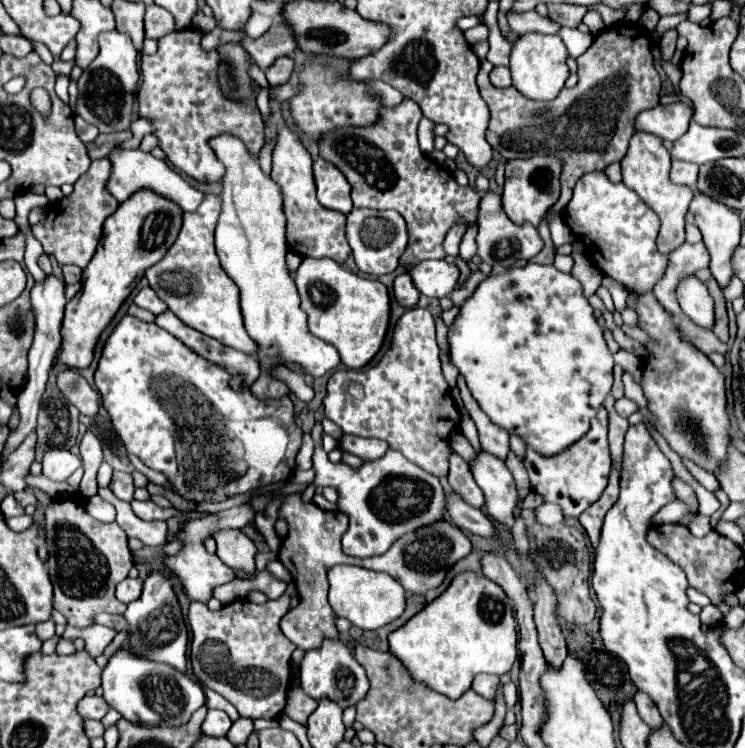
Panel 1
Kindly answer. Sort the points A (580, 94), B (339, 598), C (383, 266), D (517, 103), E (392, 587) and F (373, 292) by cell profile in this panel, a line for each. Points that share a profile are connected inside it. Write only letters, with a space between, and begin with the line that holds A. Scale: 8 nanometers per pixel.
A D
B E
C
F

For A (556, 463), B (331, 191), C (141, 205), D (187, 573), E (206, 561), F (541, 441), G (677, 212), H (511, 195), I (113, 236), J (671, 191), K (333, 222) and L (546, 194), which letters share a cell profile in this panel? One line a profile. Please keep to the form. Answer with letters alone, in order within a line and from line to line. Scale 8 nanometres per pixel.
A
B
C I
D E
F
G J
H L
K

